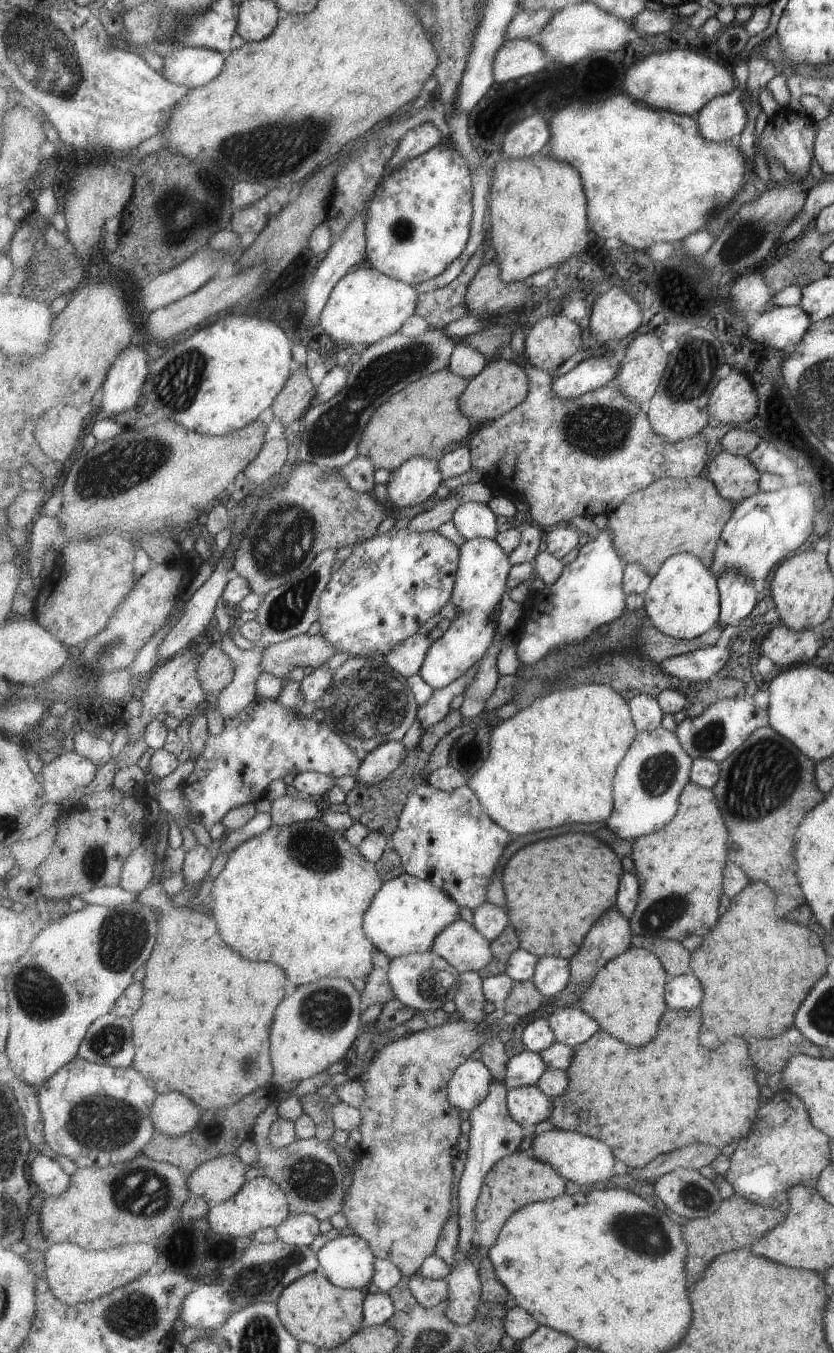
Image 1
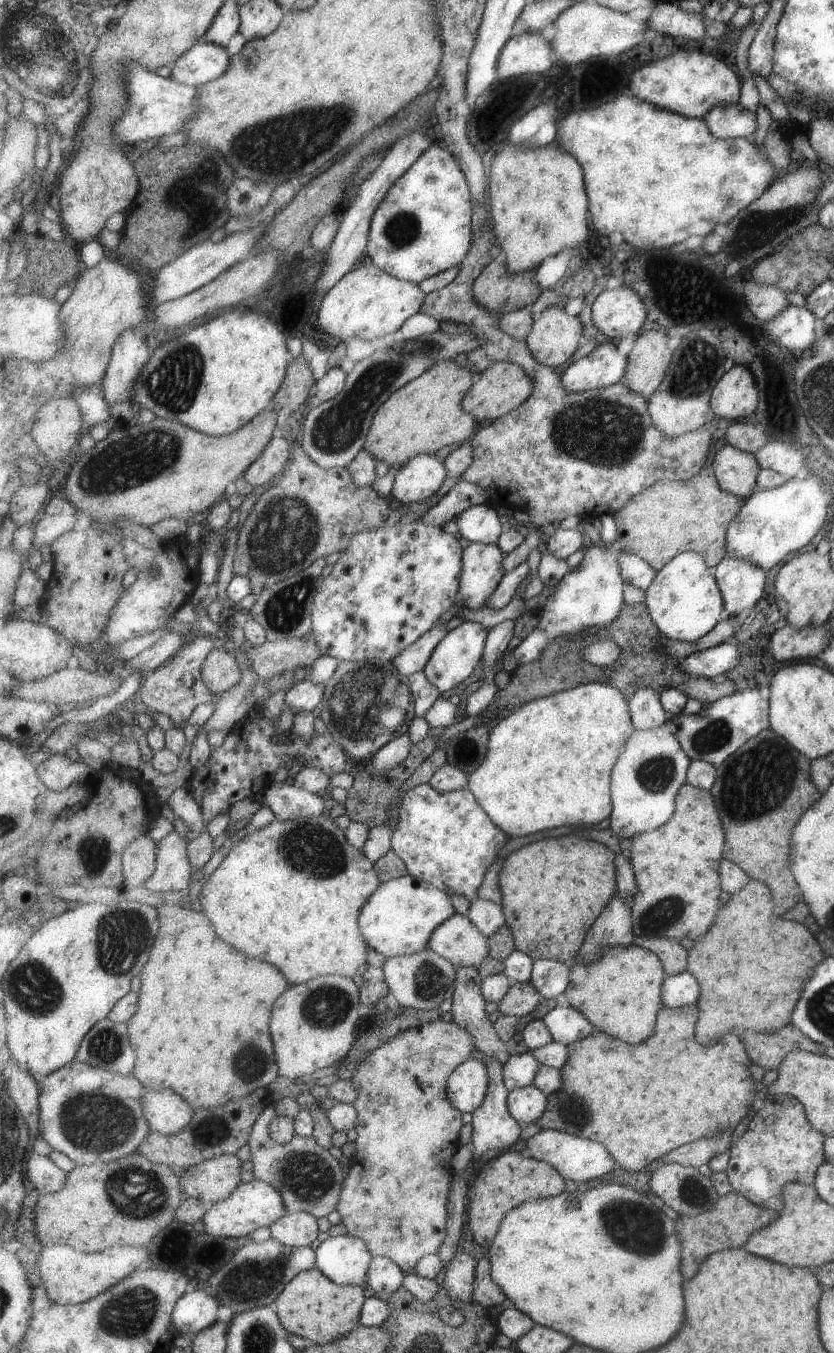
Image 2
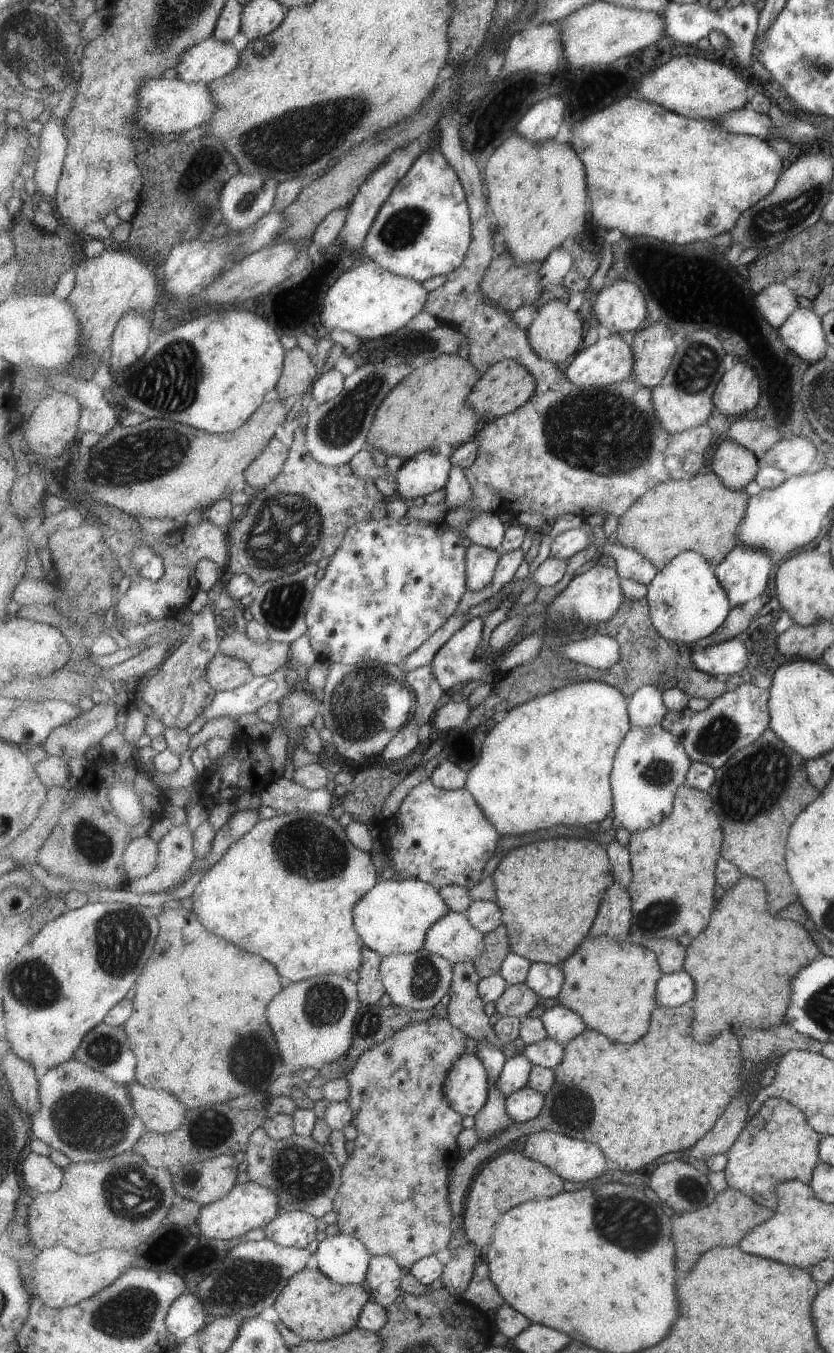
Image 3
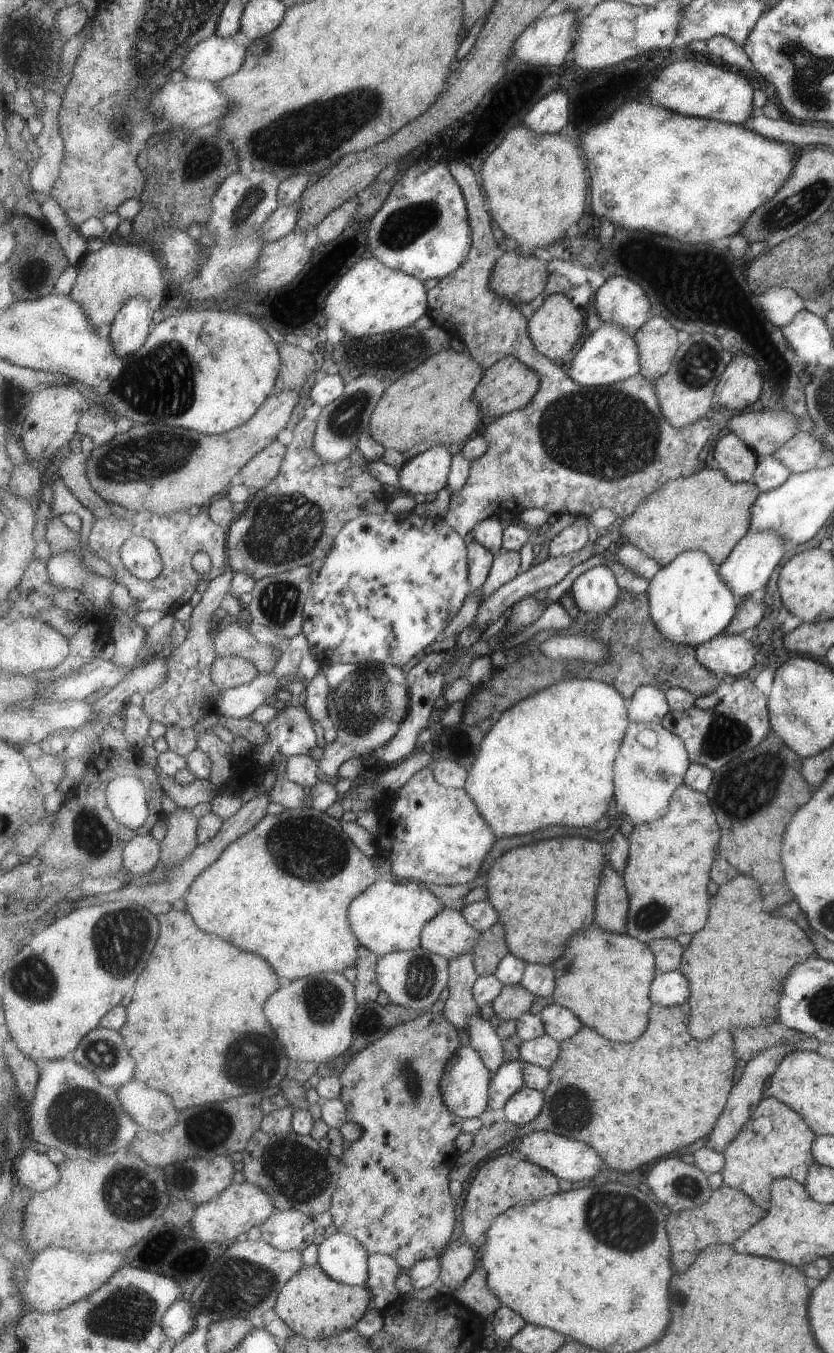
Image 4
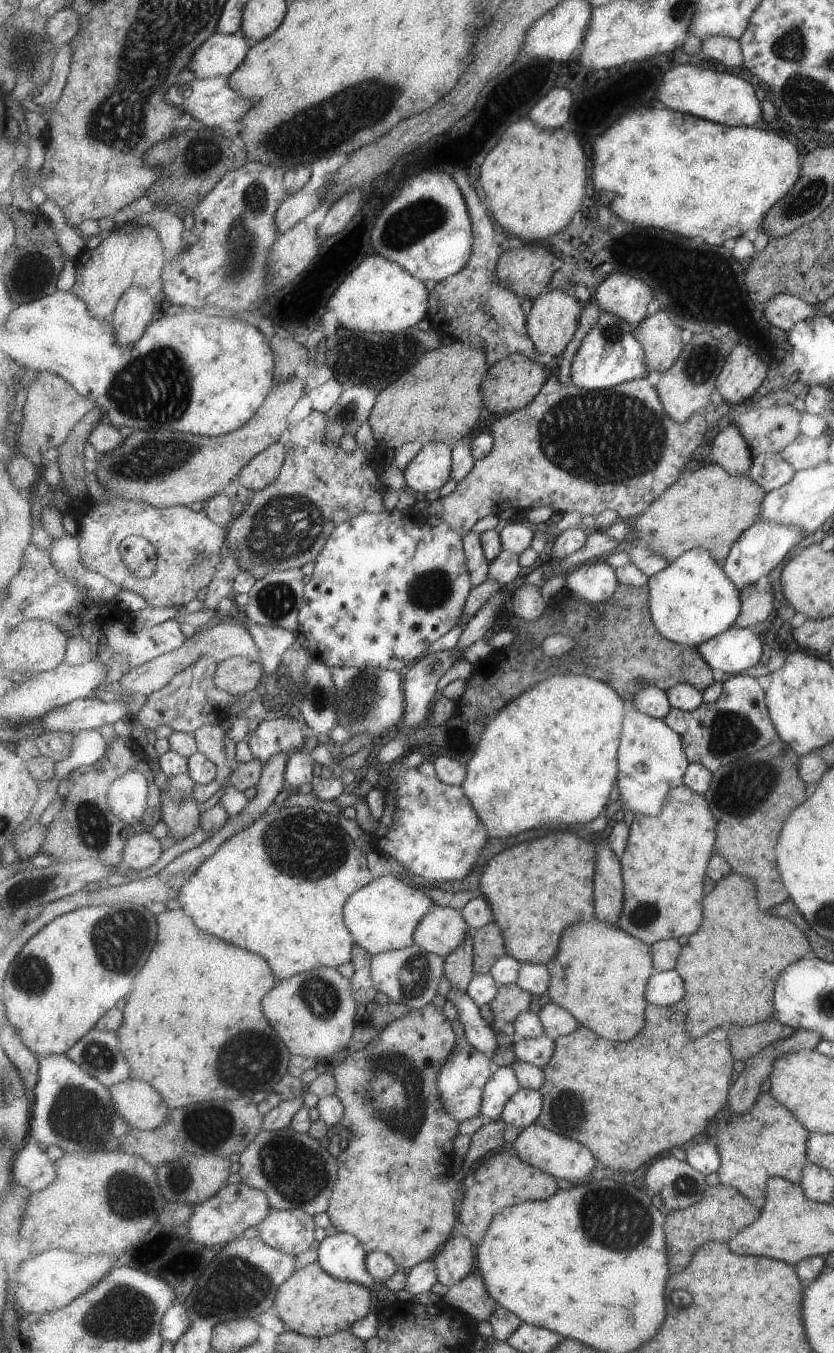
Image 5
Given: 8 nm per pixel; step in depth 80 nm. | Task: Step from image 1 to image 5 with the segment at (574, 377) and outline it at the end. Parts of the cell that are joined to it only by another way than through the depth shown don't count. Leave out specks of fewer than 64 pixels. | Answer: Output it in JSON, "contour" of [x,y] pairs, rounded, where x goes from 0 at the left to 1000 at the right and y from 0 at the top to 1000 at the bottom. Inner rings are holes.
{"contour":[[[719,231],[716,239],[699,251],[685,270],[685,282],[700,288],[731,288],[734,285],[773,279],[779,273],[775,259],[755,238],[735,231]]]}

